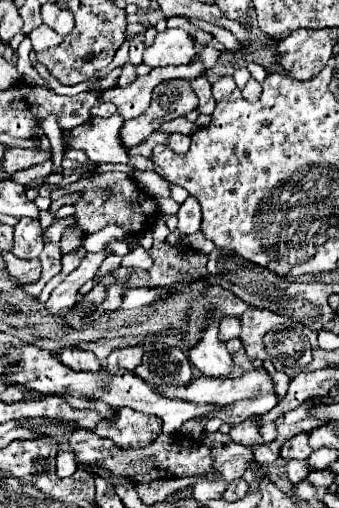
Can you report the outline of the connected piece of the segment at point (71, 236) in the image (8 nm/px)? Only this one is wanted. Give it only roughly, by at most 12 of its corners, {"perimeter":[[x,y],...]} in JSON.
{"perimeter":[[76,225],[66,227],[60,249],[64,253],[82,247],[86,235]]}

